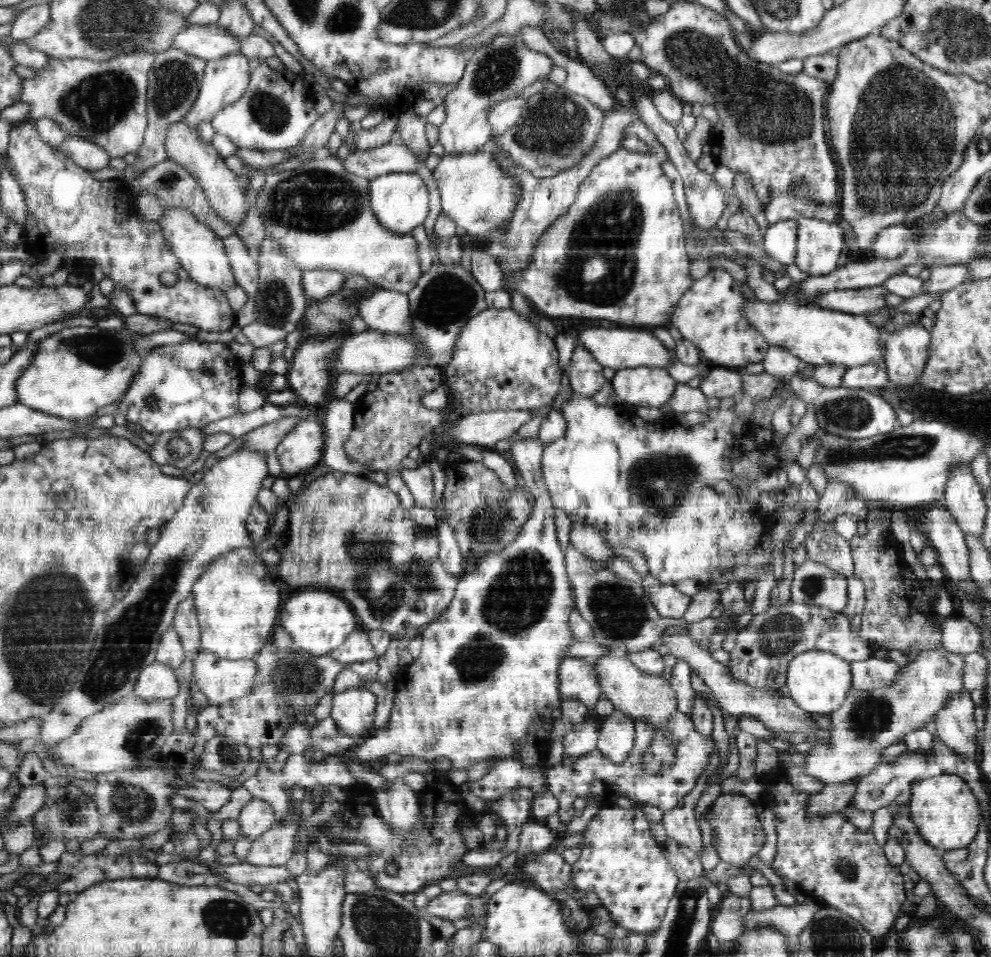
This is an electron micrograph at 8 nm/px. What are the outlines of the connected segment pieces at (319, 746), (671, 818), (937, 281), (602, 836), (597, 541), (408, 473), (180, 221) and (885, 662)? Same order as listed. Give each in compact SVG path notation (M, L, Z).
M332 717L311 723L310 741L313 749L327 755L348 753L348 748L356 744L354 737L342 734Z
M714 770L705 771L697 779L694 788L683 798L684 805L672 810L663 811L662 824L666 829L666 835L676 840L678 844L690 848L693 852L701 854L704 851L700 827L695 817L695 806L705 790L706 779L714 775Z
M933 264L930 268L930 277L924 282L922 293L943 293L958 284L970 282L970 269L968 265L941 265Z
M615 803L601 807L587 824L582 854L572 864L572 884L582 891L596 892L613 922L627 933L656 931L679 882L660 844L650 835L650 823L639 808L626 810Z
M572 522L569 542L586 557L593 559L597 569L608 569L609 561L614 556L614 549L596 527Z
M420 461L419 466L415 469L402 469L401 477L404 484L407 484L407 487L410 489L416 505L431 509L435 508L435 501L432 496L432 471L430 471L428 464Z
M166 206L164 211L165 216L159 222L163 236L166 242L170 243L172 251L190 278L206 288L228 292L237 282L225 251L223 239L208 229L206 225L196 221L194 215L185 208L167 208Z
M870 656L866 660L850 662L852 669L852 686L858 690L872 690L884 688L894 684L898 678L900 667L888 658L880 659Z

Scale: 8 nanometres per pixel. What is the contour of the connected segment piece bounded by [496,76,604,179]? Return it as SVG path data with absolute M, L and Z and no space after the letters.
M548 76L545 88L530 99L523 116L505 133L496 137L496 145L514 161L538 179L575 168L595 148L604 123L604 114L588 99L572 94L565 86L557 87Z

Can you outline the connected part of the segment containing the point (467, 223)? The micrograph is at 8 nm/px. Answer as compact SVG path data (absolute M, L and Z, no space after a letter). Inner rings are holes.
M492 152L445 154L432 171L438 183L442 214L448 216L460 232L488 238L501 227L509 227L518 204L518 185L495 160Z

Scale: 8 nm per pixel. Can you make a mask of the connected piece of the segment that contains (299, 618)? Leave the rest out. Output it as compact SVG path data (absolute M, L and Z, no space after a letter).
M296 590L280 610L280 623L292 637L294 646L312 656L326 656L342 645L356 631L356 615L340 597L320 590Z

